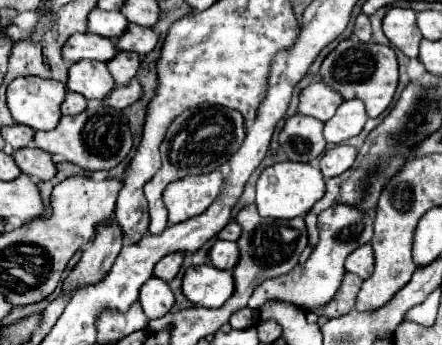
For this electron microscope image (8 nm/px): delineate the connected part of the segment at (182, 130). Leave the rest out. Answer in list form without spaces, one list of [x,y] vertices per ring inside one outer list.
[[[202,103],[194,109],[184,111],[170,123],[170,129],[160,145],[162,167],[154,175],[154,179],[146,183],[144,187],[144,195],[150,207],[150,233],[152,235],[158,235],[160,231],[164,231],[168,223],[168,213],[162,201],[162,191],[166,189],[166,185],[188,175],[202,175],[202,173],[216,171],[220,165],[224,165],[230,159],[232,153],[236,153],[236,147],[240,147],[242,141],[244,141],[244,119],[238,111],[228,109],[228,107]]]

